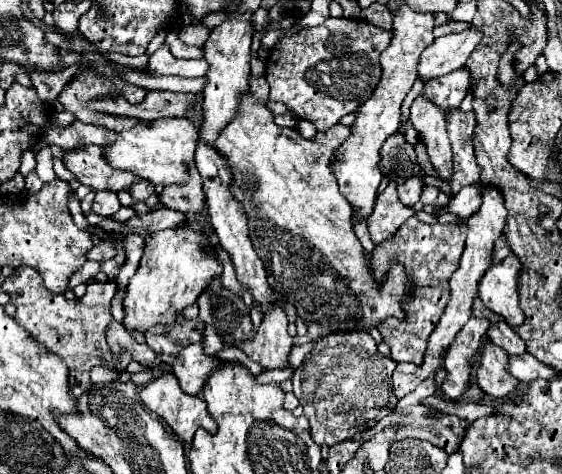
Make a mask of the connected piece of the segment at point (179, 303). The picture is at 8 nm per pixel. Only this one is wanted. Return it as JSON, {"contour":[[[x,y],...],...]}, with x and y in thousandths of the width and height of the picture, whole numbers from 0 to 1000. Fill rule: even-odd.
{"contour":[[[336,466],[315,483],[294,483],[272,492],[258,513],[258,534],[247,551],[244,576],[230,589],[222,627],[219,690],[226,703],[258,703],[272,686],[308,686],[329,648],[343,643],[358,614],[375,597],[383,580],[393,580],[393,555],[368,538],[372,508],[358,470]]]}

